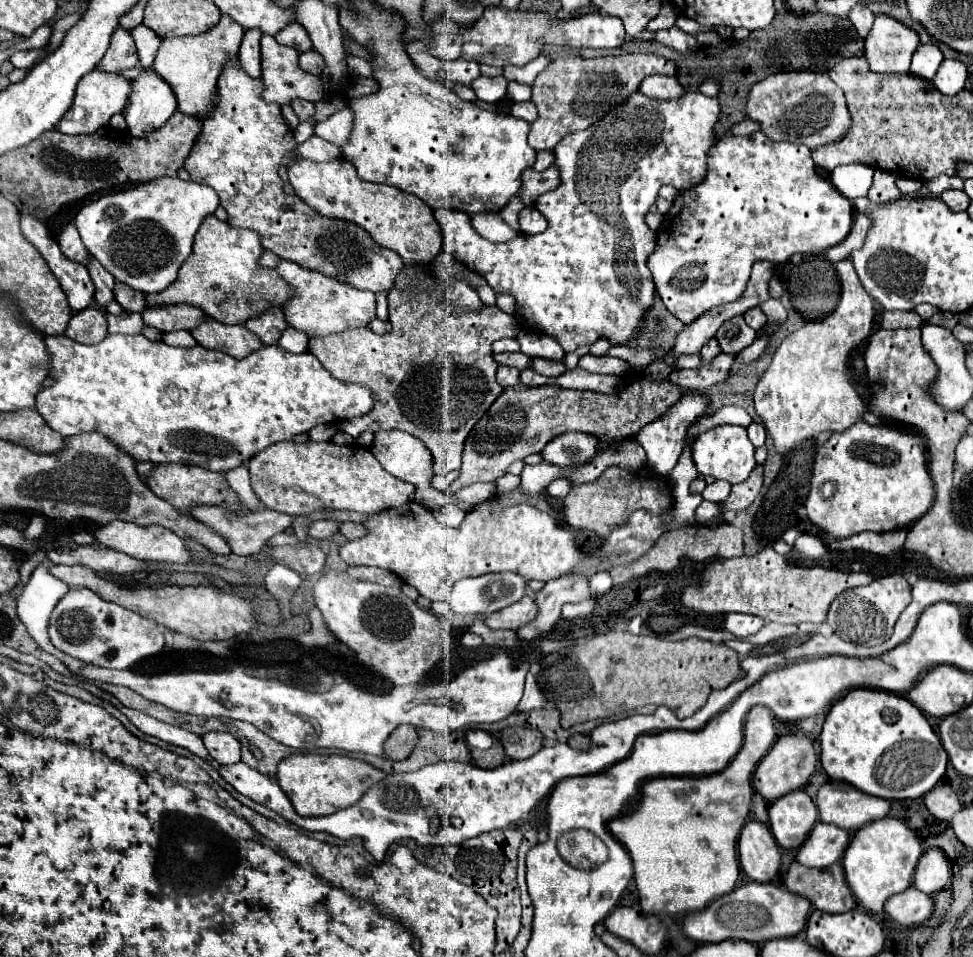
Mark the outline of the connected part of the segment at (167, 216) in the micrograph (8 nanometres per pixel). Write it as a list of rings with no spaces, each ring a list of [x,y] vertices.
[[[160,177],[160,179],[140,183],[136,187],[122,189],[118,193],[102,195],[100,199],[84,205],[78,211],[74,225],[86,249],[90,251],[90,255],[98,259],[104,265],[104,269],[110,275],[114,275],[116,281],[150,295],[150,293],[164,291],[176,281],[180,265],[192,253],[192,243],[198,227],[206,217],[214,215],[218,205],[220,203],[218,203],[216,191],[212,191],[206,185],[198,185],[194,181],[182,181],[178,177]]]

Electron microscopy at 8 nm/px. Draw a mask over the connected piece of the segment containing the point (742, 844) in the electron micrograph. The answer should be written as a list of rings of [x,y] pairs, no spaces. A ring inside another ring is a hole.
[[[748,821],[738,839],[740,867],[744,873],[758,883],[774,879],[780,867],[780,847],[772,831],[760,821]]]

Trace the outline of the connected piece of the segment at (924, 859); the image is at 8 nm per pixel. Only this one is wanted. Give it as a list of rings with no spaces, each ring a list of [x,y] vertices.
[[[928,849],[920,857],[914,873],[914,887],[924,891],[926,895],[932,895],[946,887],[948,879],[952,877],[952,867],[944,851],[940,849]]]

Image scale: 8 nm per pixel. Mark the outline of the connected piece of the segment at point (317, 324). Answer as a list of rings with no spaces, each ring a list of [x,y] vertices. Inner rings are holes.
[[[282,261],[276,271],[294,287],[296,297],[284,307],[286,321],[290,327],[306,331],[310,337],[320,337],[328,333],[342,333],[350,327],[366,327],[376,317],[376,297],[370,291],[358,291],[346,283],[324,277],[322,273],[302,269],[292,261]]]

